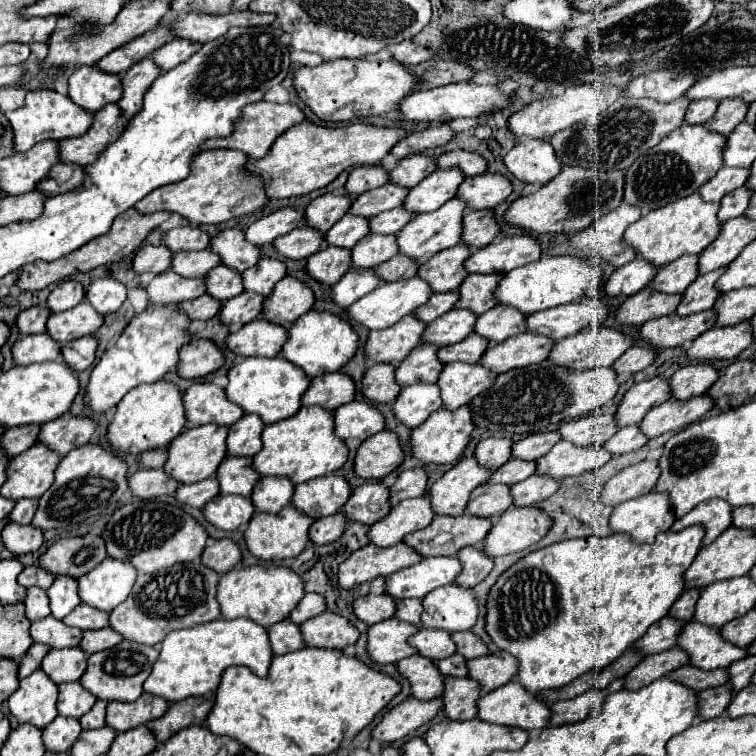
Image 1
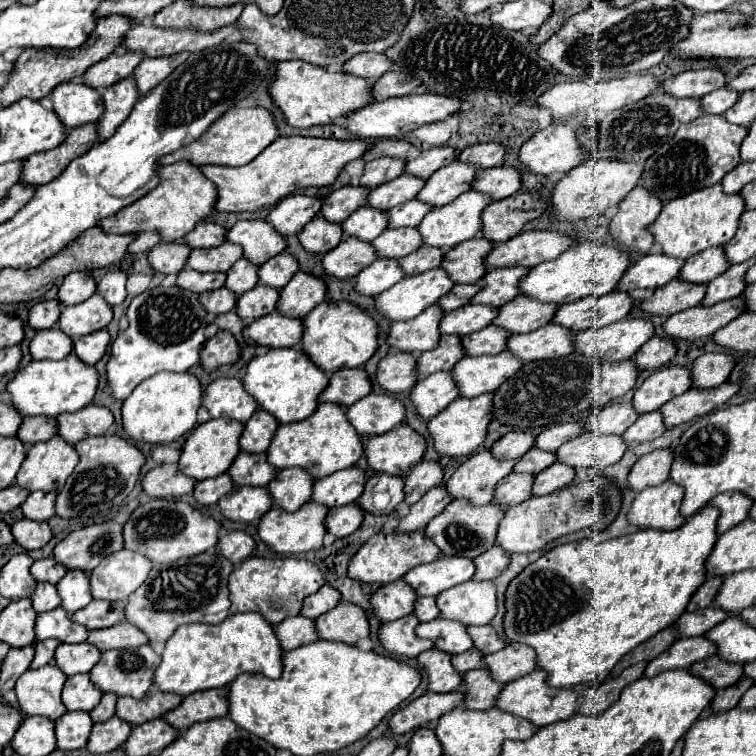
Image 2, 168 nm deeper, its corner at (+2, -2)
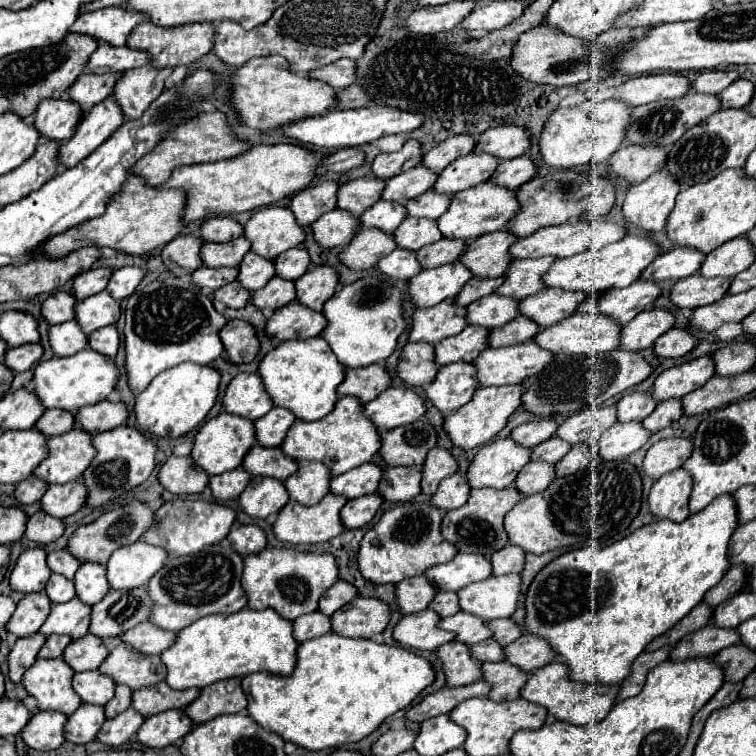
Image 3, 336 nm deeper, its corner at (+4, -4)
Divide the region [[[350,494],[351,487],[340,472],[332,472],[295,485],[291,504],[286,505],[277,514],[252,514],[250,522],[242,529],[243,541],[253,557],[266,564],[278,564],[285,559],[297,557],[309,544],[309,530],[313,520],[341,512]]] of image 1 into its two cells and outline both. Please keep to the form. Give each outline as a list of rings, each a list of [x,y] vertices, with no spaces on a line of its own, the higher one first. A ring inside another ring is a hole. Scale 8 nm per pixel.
[[[332,472],[295,485],[291,507],[307,518],[318,520],[341,512],[350,494],[351,487],[343,474]]]
[[[286,505],[277,514],[255,512],[247,523],[243,532],[243,541],[253,557],[266,564],[278,564],[279,562],[300,555],[309,544],[309,530],[313,519]]]

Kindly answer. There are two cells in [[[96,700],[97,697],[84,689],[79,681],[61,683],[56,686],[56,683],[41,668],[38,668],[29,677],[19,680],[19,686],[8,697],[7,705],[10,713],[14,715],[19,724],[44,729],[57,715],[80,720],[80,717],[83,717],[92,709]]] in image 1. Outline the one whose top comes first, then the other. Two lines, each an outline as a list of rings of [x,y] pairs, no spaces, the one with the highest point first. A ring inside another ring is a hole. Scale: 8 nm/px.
[[[38,668],[29,677],[19,680],[16,691],[8,697],[9,711],[19,724],[44,729],[57,713],[58,686]]]
[[[79,681],[61,683],[58,686],[57,713],[61,717],[79,719],[92,709],[97,697],[84,689]]]

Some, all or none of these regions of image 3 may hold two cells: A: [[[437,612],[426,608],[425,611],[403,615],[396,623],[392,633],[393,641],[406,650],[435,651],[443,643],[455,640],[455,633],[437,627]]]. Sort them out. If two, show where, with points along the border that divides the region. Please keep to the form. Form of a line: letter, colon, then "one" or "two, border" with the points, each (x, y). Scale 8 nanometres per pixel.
A: one

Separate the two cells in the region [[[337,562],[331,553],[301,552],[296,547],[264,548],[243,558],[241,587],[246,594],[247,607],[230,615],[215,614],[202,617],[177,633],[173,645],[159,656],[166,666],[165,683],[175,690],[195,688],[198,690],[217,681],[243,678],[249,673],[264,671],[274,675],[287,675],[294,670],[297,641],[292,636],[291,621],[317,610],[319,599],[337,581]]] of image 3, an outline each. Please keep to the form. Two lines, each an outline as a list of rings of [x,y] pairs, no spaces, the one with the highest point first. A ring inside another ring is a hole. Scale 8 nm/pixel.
[[[275,546],[269,549],[264,548],[259,553],[254,553],[243,558],[241,587],[244,590],[244,594],[246,594],[247,609],[274,609],[278,616],[291,622],[300,617],[300,615],[316,611],[319,599],[337,581],[337,577],[337,562],[331,553],[301,552],[296,547],[286,546],[280,549]]]
[[[244,607],[230,615],[202,617],[178,632],[173,645],[159,656],[167,669],[165,683],[175,690],[202,690],[217,681],[241,679],[249,673],[290,674],[295,667],[299,645],[292,632],[292,623],[278,616],[274,609]]]

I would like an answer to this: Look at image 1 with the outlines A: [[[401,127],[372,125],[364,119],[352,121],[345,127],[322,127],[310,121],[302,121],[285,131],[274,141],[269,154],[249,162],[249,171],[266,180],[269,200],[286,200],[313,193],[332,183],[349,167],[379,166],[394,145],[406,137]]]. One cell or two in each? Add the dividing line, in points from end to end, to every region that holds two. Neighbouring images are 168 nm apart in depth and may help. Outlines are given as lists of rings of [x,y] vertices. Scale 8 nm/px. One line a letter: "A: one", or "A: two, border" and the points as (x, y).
A: one

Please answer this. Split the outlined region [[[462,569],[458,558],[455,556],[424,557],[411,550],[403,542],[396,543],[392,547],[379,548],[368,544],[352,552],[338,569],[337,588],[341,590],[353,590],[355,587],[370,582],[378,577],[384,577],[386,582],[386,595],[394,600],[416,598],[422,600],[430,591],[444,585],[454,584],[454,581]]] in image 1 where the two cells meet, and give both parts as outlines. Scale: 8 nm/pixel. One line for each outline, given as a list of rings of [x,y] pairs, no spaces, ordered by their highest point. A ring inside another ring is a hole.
[[[403,542],[385,548],[368,544],[352,552],[340,563],[337,588],[353,590],[364,582],[397,573],[422,559],[420,554]]]
[[[455,556],[424,557],[419,563],[383,576],[386,595],[394,600],[416,598],[422,600],[430,591],[444,585],[454,584],[462,569]]]

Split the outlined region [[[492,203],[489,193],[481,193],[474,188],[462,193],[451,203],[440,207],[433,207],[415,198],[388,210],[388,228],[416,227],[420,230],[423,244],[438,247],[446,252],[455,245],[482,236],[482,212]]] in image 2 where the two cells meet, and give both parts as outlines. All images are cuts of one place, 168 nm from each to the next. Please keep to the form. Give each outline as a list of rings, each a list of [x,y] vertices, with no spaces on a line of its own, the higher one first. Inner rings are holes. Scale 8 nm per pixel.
[[[474,188],[462,193],[454,201],[440,207],[433,207],[424,216],[424,220],[417,227],[423,238],[423,244],[443,249],[444,252],[450,250],[455,245],[464,241],[482,236],[483,221],[482,212],[493,203],[489,193],[481,193]]]
[[[415,198],[388,210],[388,228],[419,227],[424,216],[432,211],[433,205]]]

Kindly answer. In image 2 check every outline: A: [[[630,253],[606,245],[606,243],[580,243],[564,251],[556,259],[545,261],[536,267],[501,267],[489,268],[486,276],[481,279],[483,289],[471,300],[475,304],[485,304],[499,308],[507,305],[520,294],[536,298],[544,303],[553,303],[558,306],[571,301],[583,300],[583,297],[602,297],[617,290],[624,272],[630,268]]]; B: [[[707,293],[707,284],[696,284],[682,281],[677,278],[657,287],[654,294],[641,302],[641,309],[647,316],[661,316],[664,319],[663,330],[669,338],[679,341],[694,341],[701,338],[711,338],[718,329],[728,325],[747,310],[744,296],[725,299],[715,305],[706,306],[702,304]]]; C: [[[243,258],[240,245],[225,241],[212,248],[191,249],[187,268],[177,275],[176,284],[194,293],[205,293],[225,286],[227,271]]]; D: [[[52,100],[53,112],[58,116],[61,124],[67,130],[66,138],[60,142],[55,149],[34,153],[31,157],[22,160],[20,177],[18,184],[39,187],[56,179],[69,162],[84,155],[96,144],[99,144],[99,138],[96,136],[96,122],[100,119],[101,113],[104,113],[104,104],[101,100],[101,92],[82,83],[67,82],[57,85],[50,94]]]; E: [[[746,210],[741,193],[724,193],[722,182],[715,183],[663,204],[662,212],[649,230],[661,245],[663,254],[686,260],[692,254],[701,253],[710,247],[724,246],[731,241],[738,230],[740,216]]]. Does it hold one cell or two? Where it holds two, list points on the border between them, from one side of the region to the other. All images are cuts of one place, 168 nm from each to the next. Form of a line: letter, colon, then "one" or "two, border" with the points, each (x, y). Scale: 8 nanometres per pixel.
A: two, border (531, 268), (518, 285), (521, 293)
B: two, border (701, 304), (679, 310), (665, 318)
C: two, border (187, 268), (202, 272), (218, 270), (226, 272)
D: two, border (95, 122), (93, 121), (67, 130)
E: one

